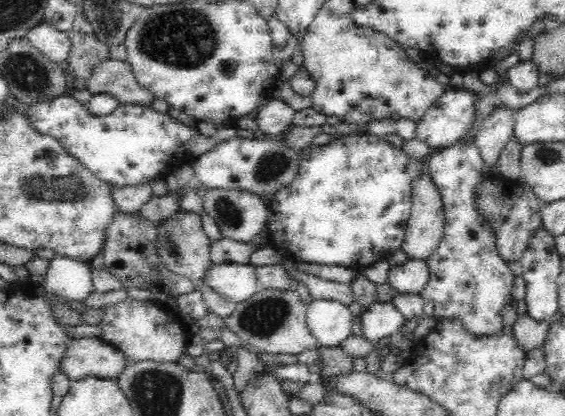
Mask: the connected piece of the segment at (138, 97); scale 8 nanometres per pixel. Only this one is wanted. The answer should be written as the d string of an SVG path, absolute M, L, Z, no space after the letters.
M102 60L93 67L83 87L92 95L113 95L121 104L149 105L154 99L154 94L137 82L126 60Z

